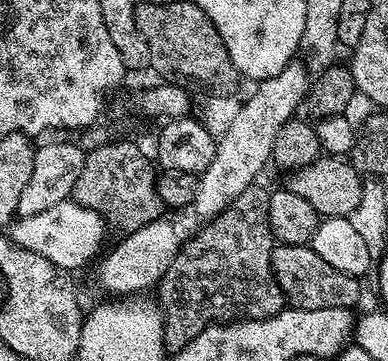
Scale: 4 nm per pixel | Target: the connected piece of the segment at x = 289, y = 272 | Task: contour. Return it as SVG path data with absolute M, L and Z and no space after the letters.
M276 245L271 254L273 276L281 288L284 299L296 310L316 310L317 308L345 308L351 310L359 302L360 279L354 274L346 274L333 268L326 260L321 260L311 245Z

